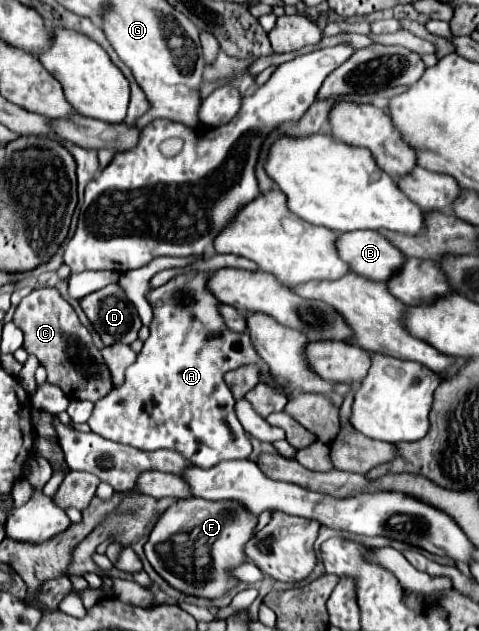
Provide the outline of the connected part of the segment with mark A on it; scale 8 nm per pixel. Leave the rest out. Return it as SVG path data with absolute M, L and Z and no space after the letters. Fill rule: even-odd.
M188 271L172 277L168 283L148 291L148 303L154 309L154 319L150 323L150 337L144 341L138 359L128 367L126 381L122 387L110 391L104 399L94 403L92 417L88 425L94 433L132 445L144 451L156 449L174 449L180 451L196 467L210 469L226 459L248 459L252 453L250 437L240 425L230 389L224 385L224 373L238 369L242 365L258 363L260 357L250 345L248 333L234 333L226 329L226 323L220 315L220 303L208 289L210 271Z

